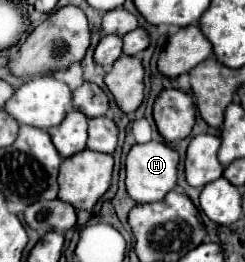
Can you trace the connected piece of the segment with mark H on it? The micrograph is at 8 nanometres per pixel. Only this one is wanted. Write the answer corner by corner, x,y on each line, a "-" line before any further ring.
147,142
147,144
135,144
125,162
127,170
127,194
137,202
137,204
147,204
147,202
161,202
167,192
175,190
177,186
177,166
179,166
179,154
165,142

